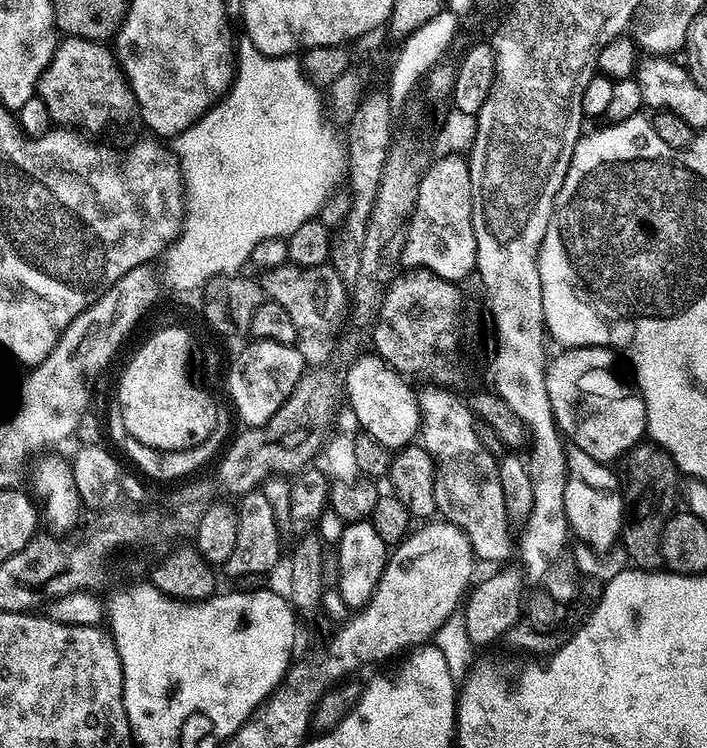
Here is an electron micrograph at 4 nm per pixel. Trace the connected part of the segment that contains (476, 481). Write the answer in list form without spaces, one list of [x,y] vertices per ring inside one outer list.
[[[424,386],[418,392],[420,431],[418,440],[435,464],[433,496],[437,513],[467,534],[473,555],[480,561],[498,562],[510,554],[510,521],[506,514],[506,498],[502,498],[502,482],[498,460],[478,440],[478,420],[471,407],[464,404],[448,386]]]

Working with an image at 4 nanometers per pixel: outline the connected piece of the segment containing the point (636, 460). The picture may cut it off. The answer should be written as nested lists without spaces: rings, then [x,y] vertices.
[[[641,442],[624,453],[618,464],[618,475],[621,494],[624,497],[626,521],[622,531],[622,551],[635,567],[643,568],[645,572],[657,571],[662,564],[660,559],[662,530],[678,508],[681,473],[676,463],[672,461],[672,455],[665,452],[659,443]]]

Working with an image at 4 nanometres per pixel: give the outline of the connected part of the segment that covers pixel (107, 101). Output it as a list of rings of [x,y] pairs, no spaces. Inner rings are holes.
[[[69,36],[57,43],[56,53],[52,55],[52,60],[40,79],[38,95],[57,125],[67,126],[72,130],[83,130],[88,134],[102,131],[107,124],[128,124],[132,119],[135,121],[140,114],[136,96],[120,68],[115,51],[107,43],[83,40],[77,36]]]

